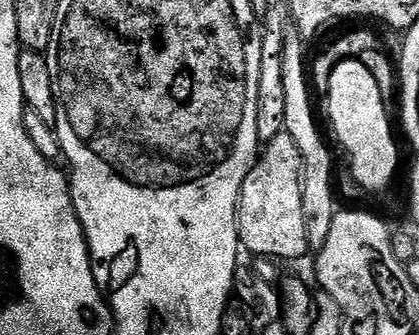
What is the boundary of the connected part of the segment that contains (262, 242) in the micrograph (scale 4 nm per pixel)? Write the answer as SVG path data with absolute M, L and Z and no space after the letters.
M287 131L264 145L257 163L247 174L241 187L241 200L237 204L237 239L240 247L254 252L257 258L272 258L274 261L297 260L309 252L307 226L303 222L303 194L301 193L301 155L295 138Z

